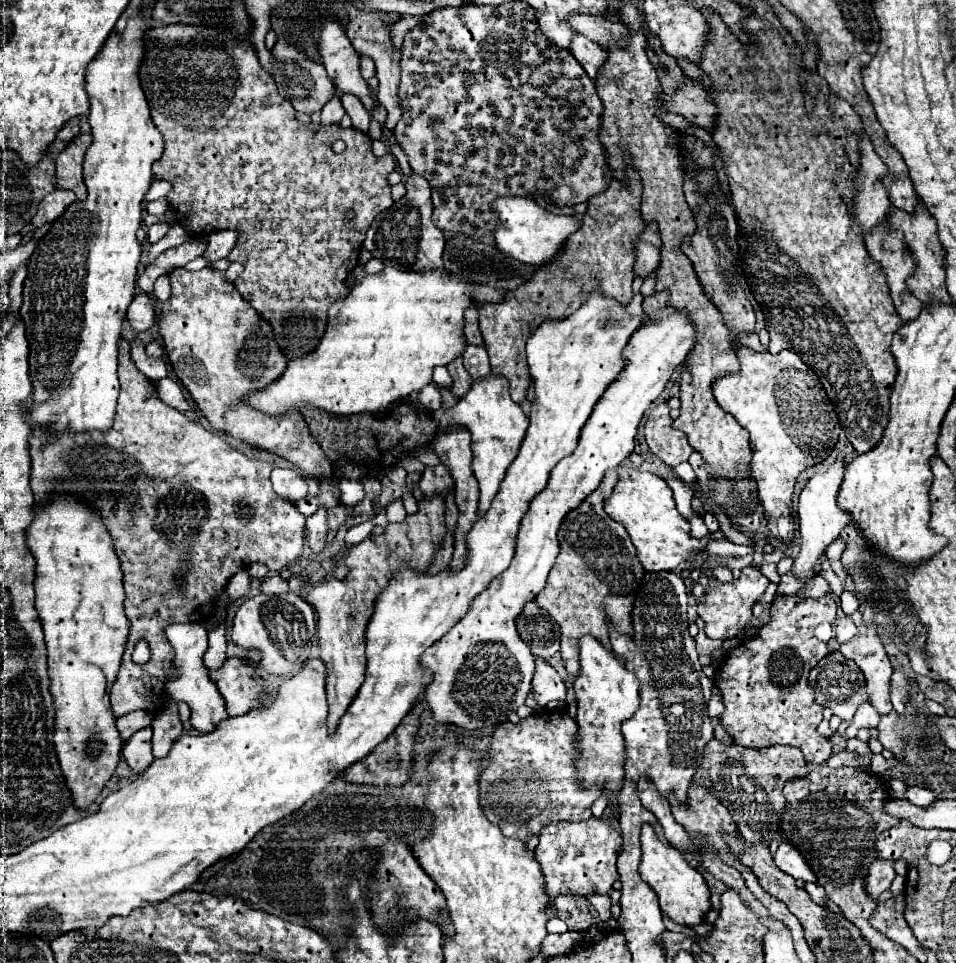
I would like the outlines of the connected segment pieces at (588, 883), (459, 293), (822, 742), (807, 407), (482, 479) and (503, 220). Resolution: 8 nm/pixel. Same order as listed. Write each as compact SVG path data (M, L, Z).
M587 819L579 823L551 823L541 831L541 847L535 849L535 857L541 865L545 877L545 895L549 902L546 924L548 933L562 934L568 931L565 922L551 918L553 899L559 895L577 895L589 897L593 893L607 895L613 889L613 883L619 879L615 861L623 849L621 833L611 825L609 819Z
M357 265L353 275L357 277L355 287L345 299L339 299L329 307L325 335L319 345L307 355L289 359L287 369L279 379L243 397L245 405L275 417L291 411L301 413L307 405L343 417L355 413L379 413L391 403L421 391L433 381L431 375L437 365L447 365L465 351L463 311L473 303L467 281L457 277L445 279L439 273L399 271L393 267L385 267L381 273L371 275L363 271L363 265Z
M799 595L777 597L771 605L771 621L765 623L755 637L743 641L739 647L731 649L725 655L715 677L715 687L719 687L725 705L721 723L735 743L753 749L773 745L797 747L801 749L805 761L811 765L819 765L831 757L831 741L817 733L817 725L823 721L823 707L815 703L813 689L807 681L813 665L817 665L823 657L829 655L829 645L815 637L815 627L823 621L835 621L837 609L839 605L831 595L819 599L803 599Z
M741 345L737 349L737 357L741 361L741 369L735 371L735 375L725 375L725 377L715 379L713 397L725 413L731 413L739 421L739 425L745 427L751 433L751 441L749 441L751 451L753 451L751 473L757 481L759 499L763 501L763 509L765 509L765 517L769 521L769 529L783 543L791 543L793 533L795 533L795 527L793 527L793 521L791 521L791 511L793 511L791 509L791 497L793 497L795 481L807 465L815 465L815 463L829 457L829 453L833 451L833 447L837 443L837 435L839 435L841 427L839 427L837 421L833 425L831 423L827 425L829 413L833 411L831 401L827 399L819 379L799 359L799 355L795 355L791 351L781 351L777 355L757 353L751 347Z
M489 373L487 377L471 379L471 387L459 399L457 407L449 411L435 411L433 419L439 431L443 431L445 425L457 425L457 423L469 427L471 437L473 437L473 473L475 473L475 479L479 481L479 491L481 491L479 513L485 513L491 505L491 499L499 491L499 485L503 481L503 475L509 463L515 459L521 447L523 435L529 427L529 417L509 397L507 379Z
M505 195L495 199L491 203L491 211L495 211L499 225L493 231L495 245L505 255L511 255L519 259L521 263L529 265L541 265L549 263L549 259L555 257L555 253L561 249L567 235L579 229L579 221L569 215L553 215L551 211L539 207L533 197L527 195Z

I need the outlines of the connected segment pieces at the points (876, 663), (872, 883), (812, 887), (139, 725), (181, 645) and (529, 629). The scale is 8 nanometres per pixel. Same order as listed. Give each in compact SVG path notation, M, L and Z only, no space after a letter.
M869 623L859 629L859 633L839 647L843 657L855 661L867 681L869 703L881 713L887 715L893 711L891 707L891 663L883 649L881 637L877 629Z
M875 859L869 867L869 875L867 875L867 893L877 899L877 895L881 891L887 891L895 879L895 867L893 861L887 859Z
M805 883L805 891L811 895L811 899L817 903L817 905L823 905L823 907L827 907L827 895L825 895L825 891L823 891L823 887L819 885L819 883Z
M131 711L129 715L123 715L117 719L117 729L123 737L123 741L127 741L135 731L149 727L153 721L153 715L147 711Z
M171 623L165 629L165 635L175 653L173 661L171 661L171 669L175 673L165 681L165 693L175 701L187 703L191 709L191 725L199 733L209 733L217 727L217 723L221 719L227 719L227 711L225 711L223 697L219 695L217 687L209 681L207 667L203 665L203 655L207 651L205 625L203 623Z
M535 601L525 603L521 615L517 617L517 631L535 657L551 659L559 651L561 633L547 613L535 605Z

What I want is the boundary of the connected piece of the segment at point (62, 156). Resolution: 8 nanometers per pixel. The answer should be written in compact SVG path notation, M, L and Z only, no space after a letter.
M81 133L77 135L59 155L57 155L57 187L59 189L71 189L75 191L77 199L85 199L87 197L87 189L85 183L81 181L81 165L83 165L83 155L85 149L91 143L91 135L89 133Z

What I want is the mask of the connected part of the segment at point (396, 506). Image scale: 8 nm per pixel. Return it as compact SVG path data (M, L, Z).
M393 499L387 505L387 519L389 519L389 523L399 523L399 521L405 519L405 515L407 515L407 511L405 511L401 499Z

